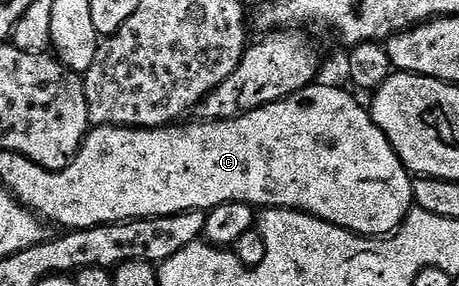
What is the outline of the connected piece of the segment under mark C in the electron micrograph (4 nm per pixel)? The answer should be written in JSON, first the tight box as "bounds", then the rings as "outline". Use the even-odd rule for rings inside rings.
{"bounds":[22,81,414,237],"outline":[[[323,81],[317,82],[310,87],[304,87],[298,93],[294,93],[288,99],[279,99],[277,103],[271,103],[265,107],[259,107],[253,111],[248,111],[244,115],[236,115],[233,119],[206,119],[203,121],[191,121],[192,123],[184,123],[186,121],[177,122],[175,125],[165,125],[163,127],[121,127],[113,125],[110,127],[93,126],[88,134],[84,136],[84,143],[78,149],[78,153],[70,161],[70,165],[64,171],[45,174],[45,179],[32,179],[28,183],[28,188],[25,189],[22,199],[29,208],[32,208],[37,215],[45,220],[53,219],[60,226],[60,229],[71,229],[73,231],[85,231],[87,227],[106,227],[110,223],[127,223],[129,219],[157,219],[162,215],[177,215],[186,211],[203,211],[205,213],[213,211],[218,205],[226,205],[230,201],[238,201],[239,203],[249,203],[251,207],[257,209],[271,209],[273,207],[282,207],[289,211],[305,211],[308,215],[317,215],[322,221],[332,223],[335,227],[342,227],[347,231],[353,231],[356,235],[365,237],[387,237],[400,230],[405,219],[408,218],[408,212],[413,210],[414,196],[412,193],[413,176],[410,174],[403,161],[398,157],[398,153],[392,147],[391,141],[386,137],[386,133],[382,133],[382,129],[372,119],[371,110],[367,106],[364,107],[351,95],[351,90],[343,91],[340,87],[327,87]]]}

